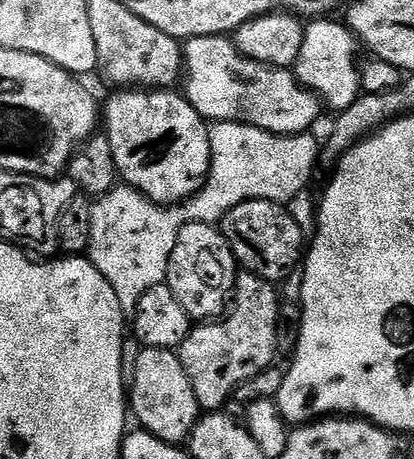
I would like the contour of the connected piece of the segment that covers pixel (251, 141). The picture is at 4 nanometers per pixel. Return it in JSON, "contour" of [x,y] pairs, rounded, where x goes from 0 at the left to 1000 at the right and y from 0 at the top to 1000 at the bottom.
{"contour":[[[570,266],[519,268],[507,279],[507,316],[512,344],[498,403],[476,427],[428,449],[367,440],[350,423],[312,405],[280,405],[261,423],[239,427],[225,438],[222,527],[213,564],[232,580],[232,588],[242,588],[242,597],[251,597],[261,623],[280,632],[280,649],[290,649],[297,680],[319,684],[333,673],[338,649],[348,649],[348,641],[357,641],[367,623],[401,617],[401,590],[411,577],[415,545],[425,545],[435,501],[447,488],[534,490],[536,479],[560,455],[601,436],[700,440],[691,436],[715,434],[746,405],[749,390],[758,383],[758,364],[768,357],[768,340],[773,349],[773,305],[766,305],[758,292],[669,296]]]}

